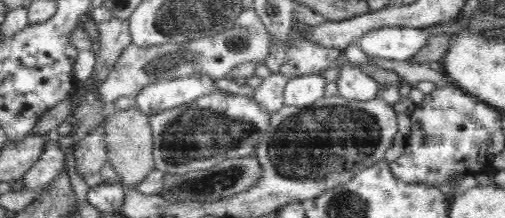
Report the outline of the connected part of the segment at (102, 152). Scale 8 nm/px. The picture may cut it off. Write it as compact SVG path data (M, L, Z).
M104 123L96 129L90 129L81 140L76 142L75 159L77 171L81 174L100 171L107 160L107 143L105 135L108 133Z

